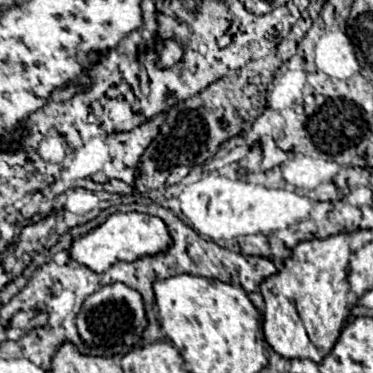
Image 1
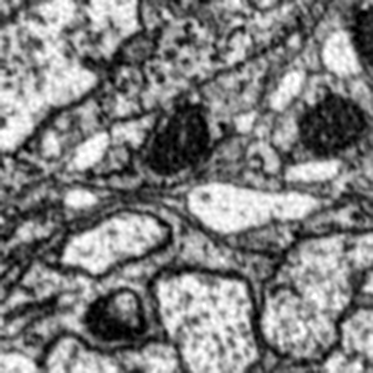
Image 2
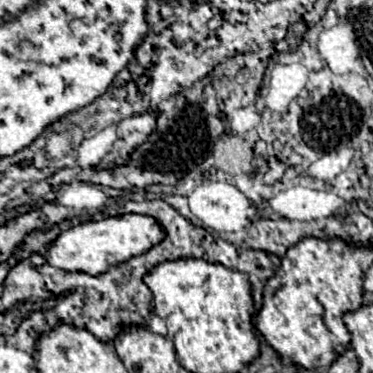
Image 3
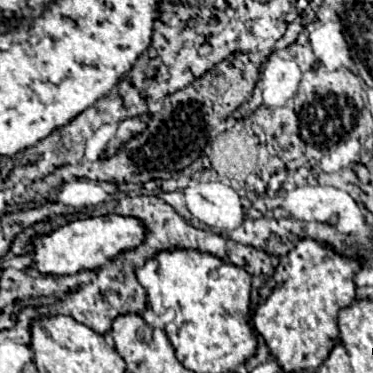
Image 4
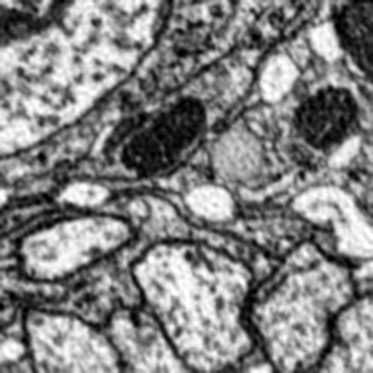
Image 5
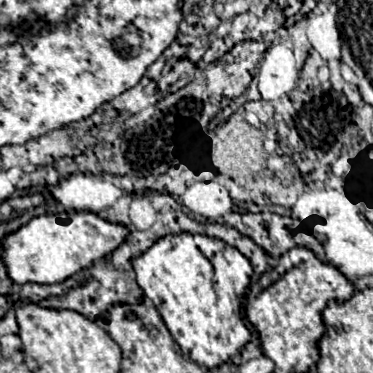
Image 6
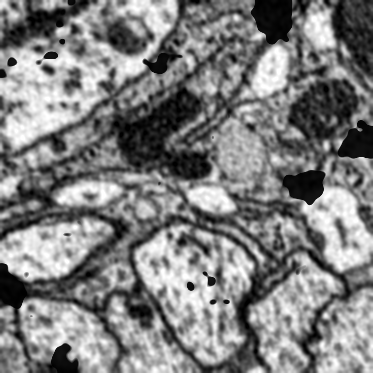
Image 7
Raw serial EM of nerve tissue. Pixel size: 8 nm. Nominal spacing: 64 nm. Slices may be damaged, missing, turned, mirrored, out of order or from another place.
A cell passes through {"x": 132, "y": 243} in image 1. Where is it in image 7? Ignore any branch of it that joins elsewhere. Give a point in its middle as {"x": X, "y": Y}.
{"x": 52, "y": 250}

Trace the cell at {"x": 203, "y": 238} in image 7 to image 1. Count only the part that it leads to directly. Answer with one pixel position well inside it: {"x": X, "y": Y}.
{"x": 215, "y": 322}

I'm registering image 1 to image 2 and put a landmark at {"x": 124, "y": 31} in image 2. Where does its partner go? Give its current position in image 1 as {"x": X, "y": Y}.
{"x": 130, "y": 28}

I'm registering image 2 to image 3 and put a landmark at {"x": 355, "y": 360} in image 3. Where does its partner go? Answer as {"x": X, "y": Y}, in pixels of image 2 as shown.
{"x": 345, "y": 359}

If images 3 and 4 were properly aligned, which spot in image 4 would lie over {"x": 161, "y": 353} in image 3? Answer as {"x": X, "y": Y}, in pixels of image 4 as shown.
{"x": 162, "y": 355}

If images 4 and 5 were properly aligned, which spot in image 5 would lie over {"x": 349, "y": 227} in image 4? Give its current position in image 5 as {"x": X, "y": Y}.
{"x": 349, "y": 227}

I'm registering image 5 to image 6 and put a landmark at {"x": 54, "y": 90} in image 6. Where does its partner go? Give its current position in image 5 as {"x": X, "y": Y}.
{"x": 51, "y": 94}

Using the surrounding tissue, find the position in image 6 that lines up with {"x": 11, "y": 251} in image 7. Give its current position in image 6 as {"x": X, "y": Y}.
{"x": 4, "y": 250}

